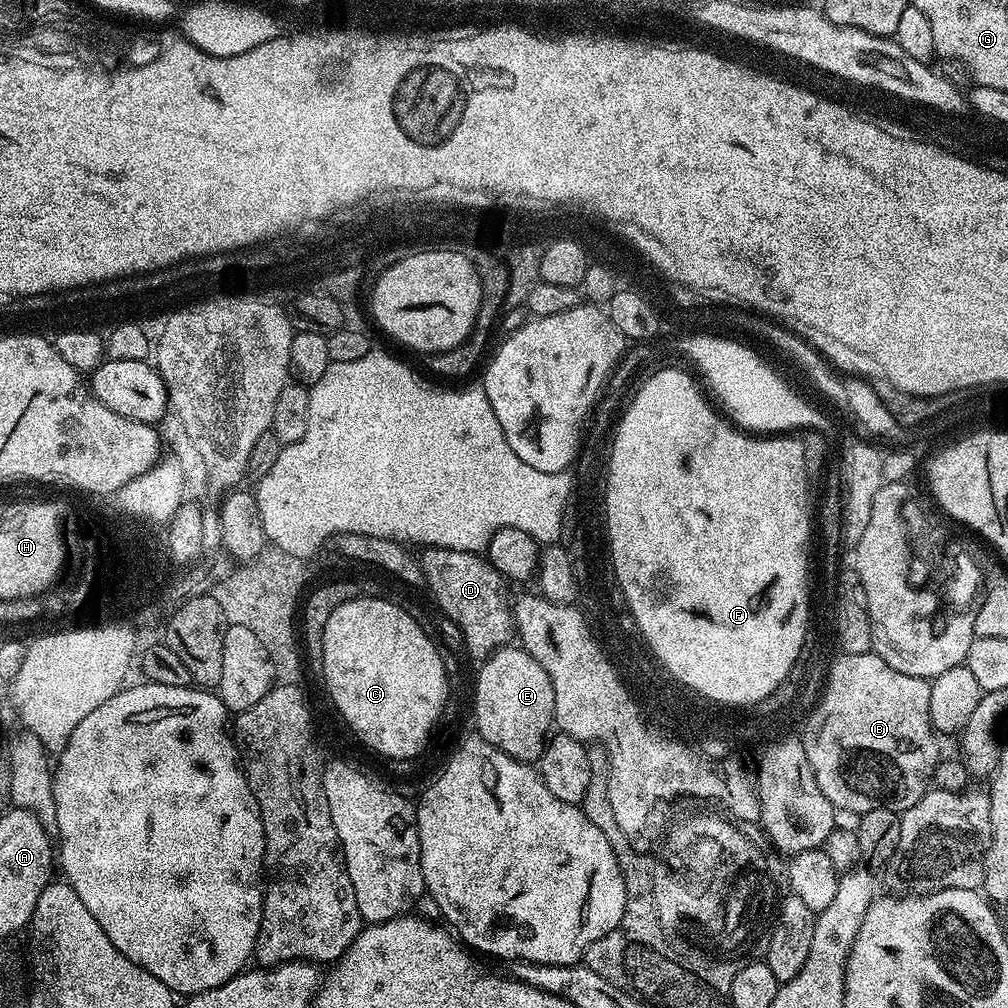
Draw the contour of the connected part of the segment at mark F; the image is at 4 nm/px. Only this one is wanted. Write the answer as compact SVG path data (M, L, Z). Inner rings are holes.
M654 372L651 375L652 384L644 386L644 392L635 389L632 405L615 425L616 437L608 462L604 504L615 583L628 603L626 611L632 616L647 651L664 660L680 680L688 680L688 684L700 688L700 692L708 692L708 696L716 696L716 700L732 700L736 704L740 704L740 700L756 700L756 696L764 696L764 692L788 672L788 664L792 664L792 656L796 656L796 648L800 648L800 636L804 636L804 536L808 536L804 460L800 460L800 448L796 448L796 444L752 444L752 440L732 436L732 432L700 404L700 396L692 392L692 384L688 384L684 376L668 373L658 376Z

